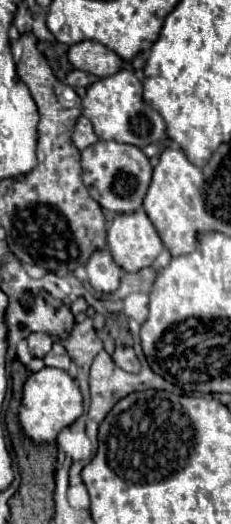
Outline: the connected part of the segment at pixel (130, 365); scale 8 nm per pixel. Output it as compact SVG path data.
M117 346L117 348L113 350L111 358L113 358L113 362L115 362L119 368L123 368L125 372L139 372L139 368L141 368L141 364L139 364L133 348L129 348L129 346Z

